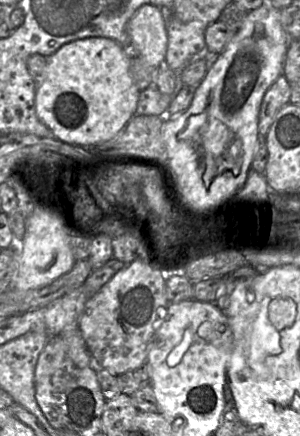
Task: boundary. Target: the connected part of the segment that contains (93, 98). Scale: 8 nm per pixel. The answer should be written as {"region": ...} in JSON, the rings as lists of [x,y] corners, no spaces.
{"region":[[[88,37],[77,39],[61,46],[55,53],[47,57],[47,63],[43,72],[43,79],[36,88],[35,110],[39,120],[46,125],[52,134],[59,140],[71,145],[94,146],[114,138],[136,114],[137,101],[140,90],[138,89],[130,66],[129,53],[115,40],[105,37]]]}

